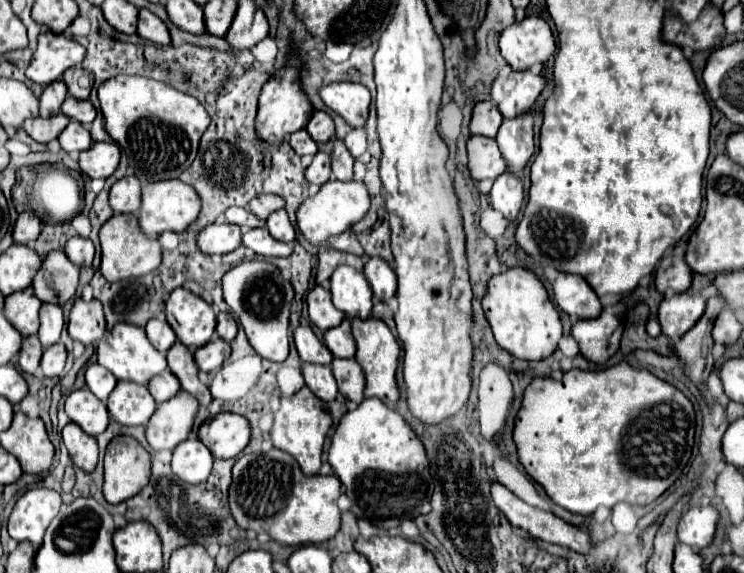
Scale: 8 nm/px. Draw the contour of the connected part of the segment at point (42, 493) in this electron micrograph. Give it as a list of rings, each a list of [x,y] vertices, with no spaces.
[[[33,488],[25,492],[11,516],[9,516],[9,536],[17,542],[31,542],[35,548],[41,546],[43,534],[51,520],[61,508],[61,496],[49,488]]]

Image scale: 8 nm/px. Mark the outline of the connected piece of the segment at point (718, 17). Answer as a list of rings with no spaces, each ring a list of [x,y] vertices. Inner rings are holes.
[[[711,4],[705,6],[705,12],[701,12],[699,20],[693,24],[681,24],[681,20],[673,20],[669,12],[665,12],[663,20],[663,40],[677,44],[677,46],[691,46],[695,50],[707,50],[707,48],[719,48],[721,40],[725,36],[723,26],[723,12],[719,6]]]

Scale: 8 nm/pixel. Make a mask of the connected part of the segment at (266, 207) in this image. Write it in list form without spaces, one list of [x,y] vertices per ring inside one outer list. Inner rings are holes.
[[[261,194],[249,206],[251,206],[251,212],[255,216],[259,216],[261,220],[265,220],[271,212],[279,210],[279,206],[283,206],[283,204],[285,204],[285,200],[281,200],[281,196],[277,196],[277,194]]]

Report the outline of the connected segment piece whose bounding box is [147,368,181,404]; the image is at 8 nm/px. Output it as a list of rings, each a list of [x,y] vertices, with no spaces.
[[[169,368],[165,372],[153,376],[153,380],[149,380],[147,388],[157,404],[173,398],[181,390],[181,386],[177,384],[177,376],[173,376],[173,372],[169,372]]]

